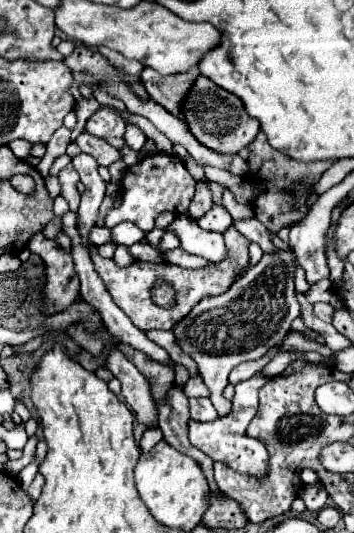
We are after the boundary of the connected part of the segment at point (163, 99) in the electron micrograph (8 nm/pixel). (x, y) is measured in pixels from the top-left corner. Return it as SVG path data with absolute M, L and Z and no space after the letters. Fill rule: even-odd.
M196 66L184 74L174 74L174 76L162 76L152 68L144 68L140 80L154 102L158 102L160 106L164 106L182 120L182 100L186 92L190 92L190 84L194 84L198 76L200 72Z

